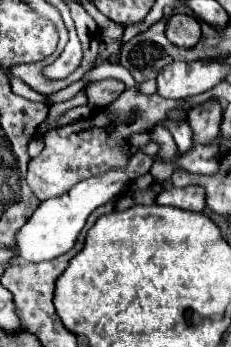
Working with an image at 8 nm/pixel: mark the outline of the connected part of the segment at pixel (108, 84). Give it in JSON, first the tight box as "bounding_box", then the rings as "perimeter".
{"bounding_box":[87,78,125,108],"perimeter":[[[105,78],[105,80],[99,80],[99,82],[91,82],[87,86],[89,106],[91,108],[105,108],[113,100],[117,100],[117,96],[121,96],[123,90],[125,90],[125,84],[121,80]]]}

